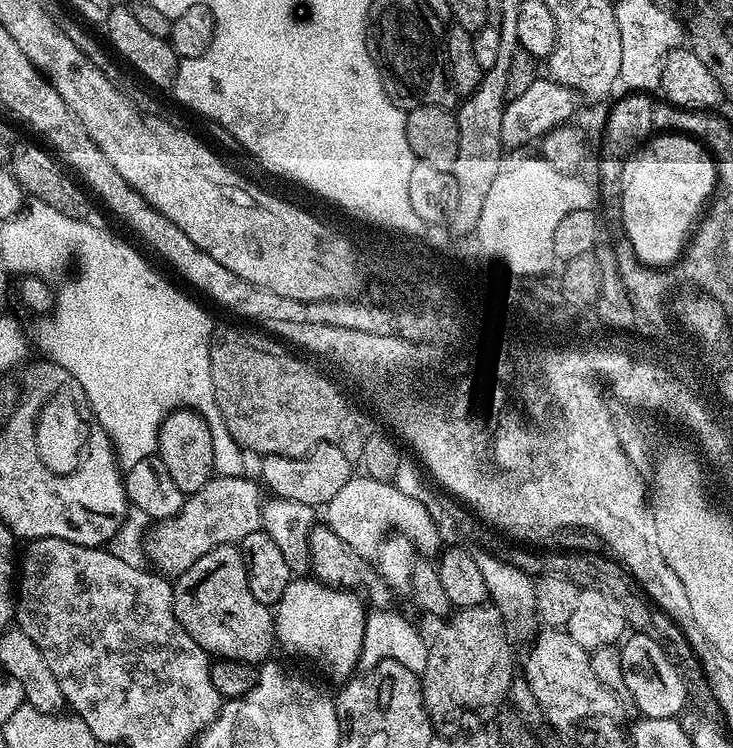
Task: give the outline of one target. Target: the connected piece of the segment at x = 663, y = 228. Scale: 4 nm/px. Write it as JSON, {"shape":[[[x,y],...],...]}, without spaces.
{"shape":[[[683,133],[655,135],[622,165],[623,230],[637,258],[650,267],[673,265],[687,247],[695,224],[715,193],[713,155]]]}

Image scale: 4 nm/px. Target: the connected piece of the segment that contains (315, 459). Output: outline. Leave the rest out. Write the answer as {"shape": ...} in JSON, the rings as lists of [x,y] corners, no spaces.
{"shape":[[[336,442],[320,444],[305,456],[265,456],[259,461],[259,479],[267,491],[269,488],[272,496],[302,502],[313,509],[319,504],[327,506],[330,498],[334,498],[334,494],[338,494],[338,490],[342,490],[342,486],[346,486],[348,479],[354,475],[354,468],[348,461],[347,454],[338,445]]]}

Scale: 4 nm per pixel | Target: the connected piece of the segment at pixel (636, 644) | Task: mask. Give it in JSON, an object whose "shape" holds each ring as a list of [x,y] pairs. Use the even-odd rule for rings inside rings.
{"shape":[[[639,634],[630,636],[623,641],[620,648],[621,668],[622,678],[625,679],[625,686],[628,687],[627,695],[636,703],[637,713],[641,717],[650,719],[679,717],[680,711],[683,710],[684,704],[686,708],[689,699],[678,670],[670,662],[662,646],[658,646],[658,642]]]}

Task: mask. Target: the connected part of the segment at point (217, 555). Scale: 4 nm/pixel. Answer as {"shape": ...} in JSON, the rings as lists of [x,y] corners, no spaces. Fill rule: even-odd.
{"shape":[[[223,544],[210,550],[210,554],[202,554],[190,570],[175,577],[172,601],[180,625],[213,657],[241,660],[253,666],[271,657],[268,655],[276,640],[274,612],[250,594],[246,562],[237,545]]]}

